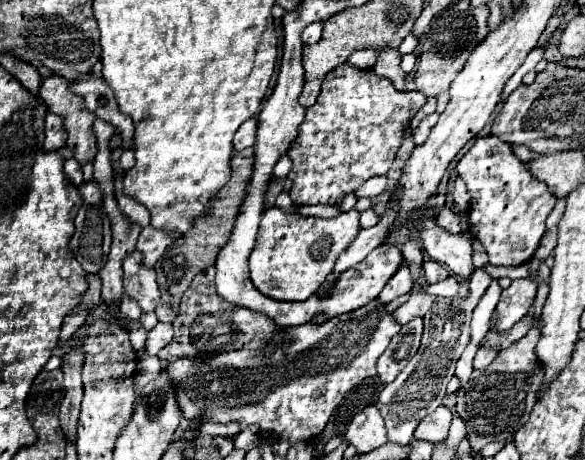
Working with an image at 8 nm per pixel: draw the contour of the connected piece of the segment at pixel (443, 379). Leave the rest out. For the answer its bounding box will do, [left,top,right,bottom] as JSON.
[376,283,472,443]

